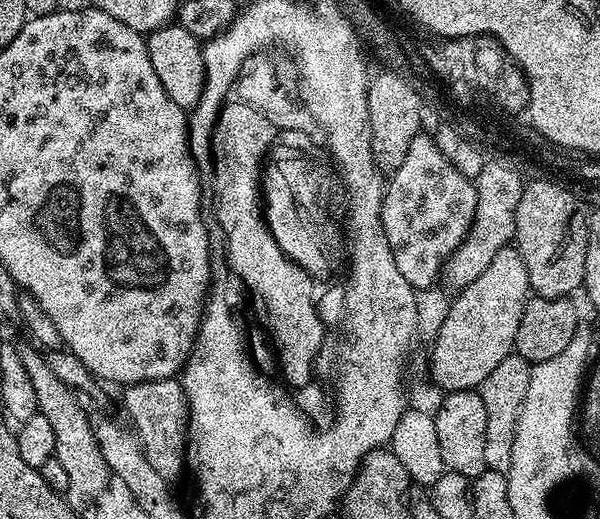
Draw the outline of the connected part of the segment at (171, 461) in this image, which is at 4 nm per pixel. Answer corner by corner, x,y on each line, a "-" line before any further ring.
177,377
148,380
132,384
121,391
122,406
130,417
144,456
162,478
174,480
182,474
182,458
188,454
188,423
190,410
186,406
186,393

